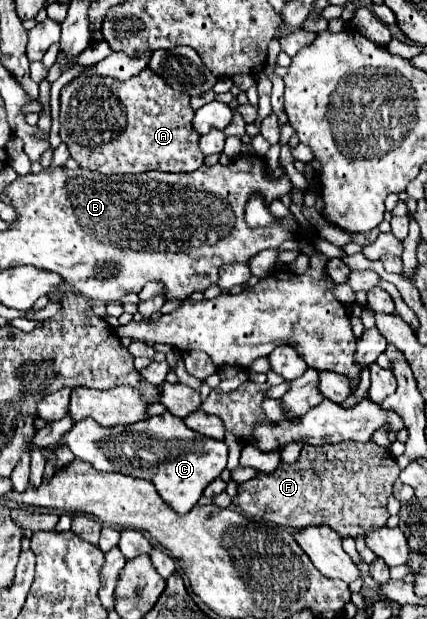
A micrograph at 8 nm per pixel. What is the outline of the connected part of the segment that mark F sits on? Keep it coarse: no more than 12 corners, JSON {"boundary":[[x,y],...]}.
{"boundary":[[374,440],[304,446],[232,502],[340,536],[386,526],[400,474]]}

